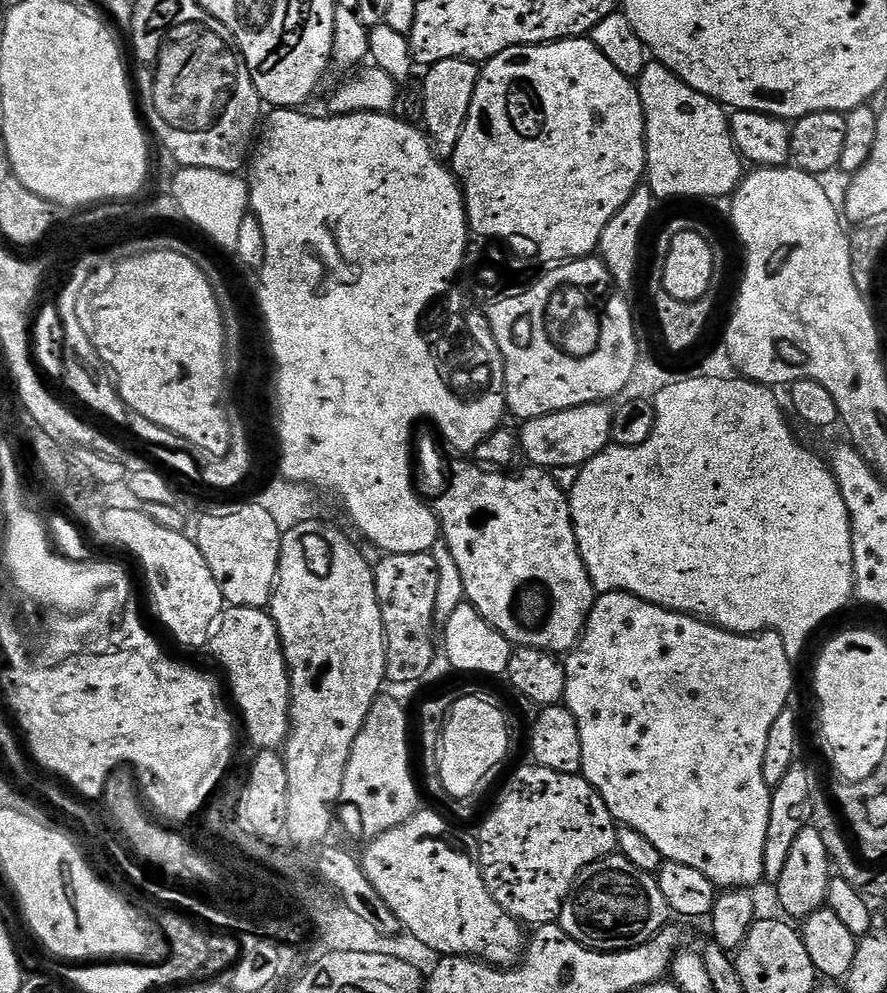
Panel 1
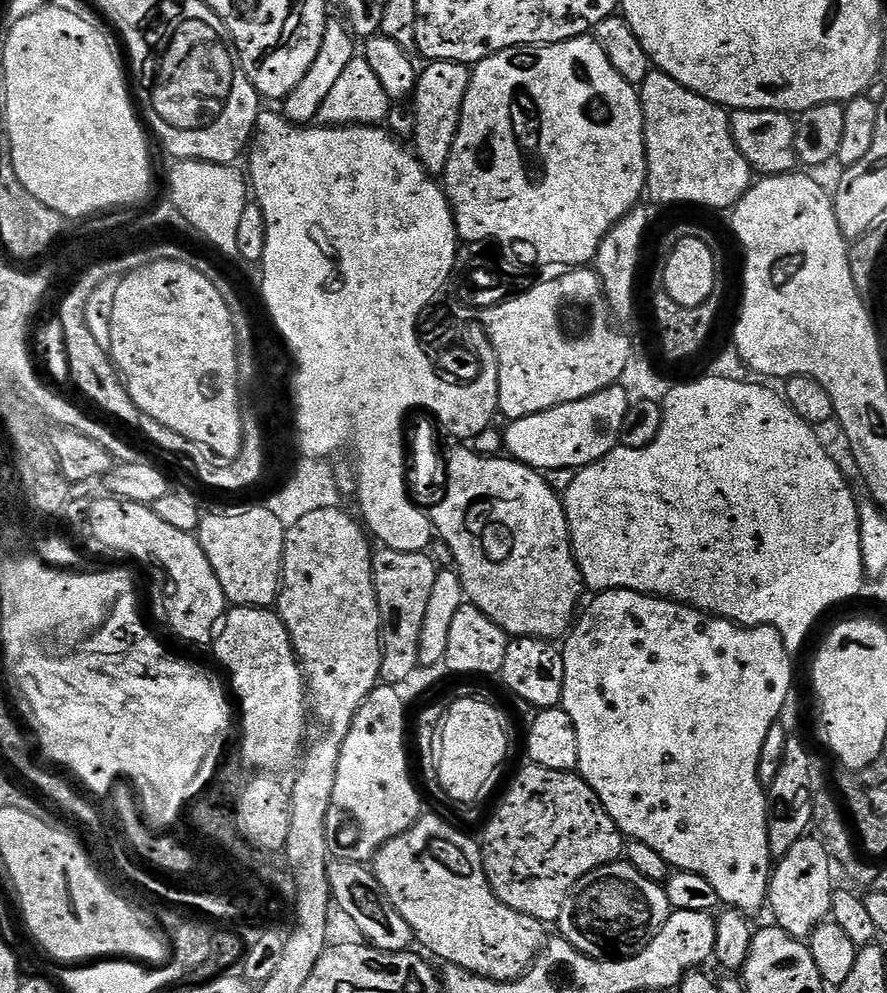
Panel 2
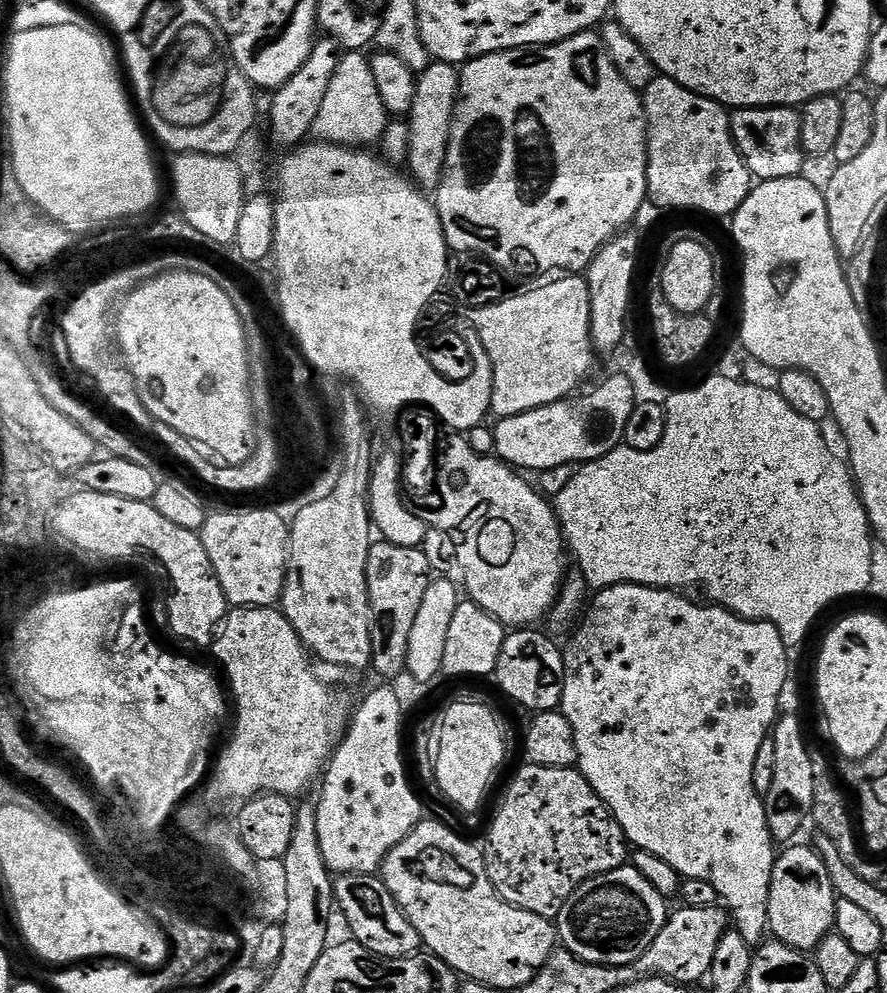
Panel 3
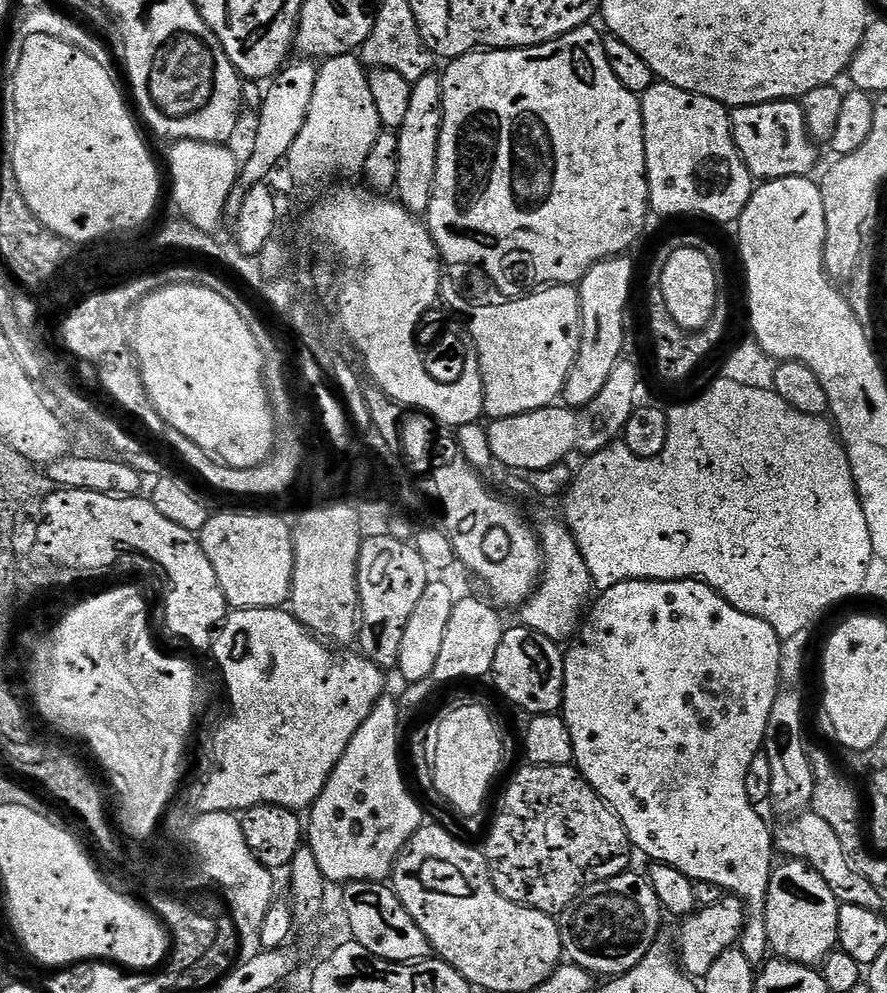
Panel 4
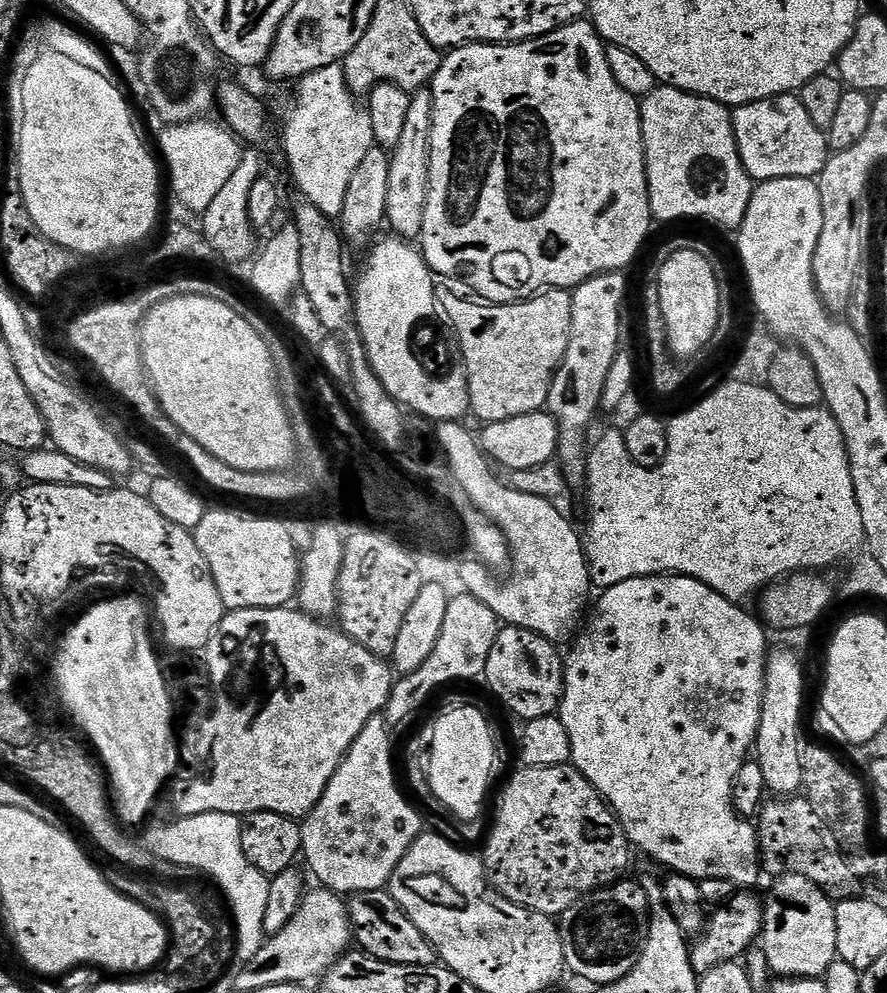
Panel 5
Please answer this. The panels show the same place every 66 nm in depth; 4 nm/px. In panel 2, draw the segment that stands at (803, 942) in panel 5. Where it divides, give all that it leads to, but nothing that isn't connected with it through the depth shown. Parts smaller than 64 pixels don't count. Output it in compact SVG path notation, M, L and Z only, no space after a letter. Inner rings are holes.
M807 836L800 839L794 844L794 846L790 848L790 850L787 851L787 854L782 857L779 857L779 860L775 863L775 866L773 867L771 882L768 885L767 898L769 909L772 908L772 912L776 918L775 923L777 924L777 927L786 930L788 934L790 934L796 939L805 939L806 937L811 935L811 932L817 927L817 925L823 923L831 915L832 896L835 892L834 885L832 885L832 868L834 872L834 866L832 863L831 856L828 853L828 848L825 846L824 841L816 836Z

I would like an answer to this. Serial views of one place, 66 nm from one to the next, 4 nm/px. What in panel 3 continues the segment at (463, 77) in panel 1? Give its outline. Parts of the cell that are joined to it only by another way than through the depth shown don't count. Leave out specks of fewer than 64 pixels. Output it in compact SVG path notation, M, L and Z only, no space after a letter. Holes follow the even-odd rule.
M433 62L424 72L419 73L414 90L414 106L406 117L409 126L406 172L414 181L415 187L421 190L435 190L440 187L459 89L460 74L453 65Z

